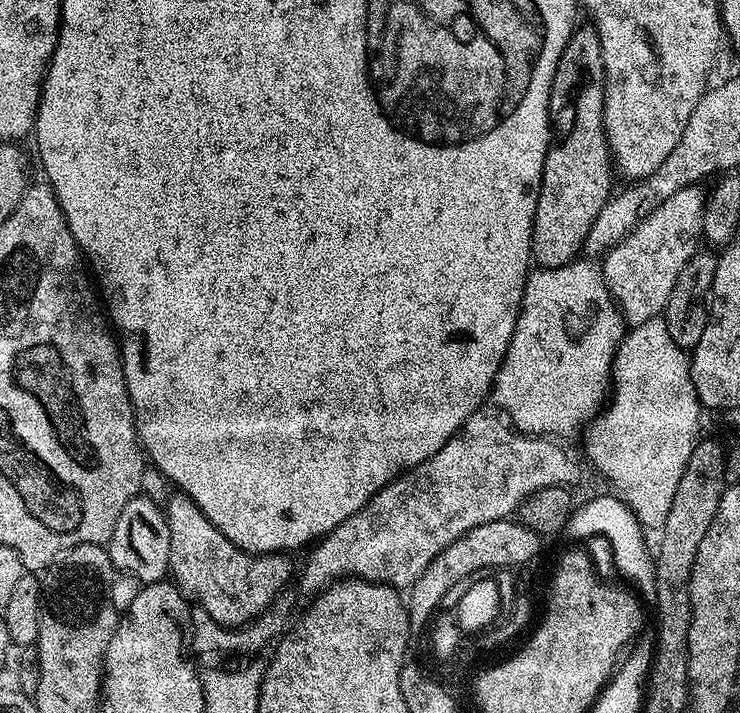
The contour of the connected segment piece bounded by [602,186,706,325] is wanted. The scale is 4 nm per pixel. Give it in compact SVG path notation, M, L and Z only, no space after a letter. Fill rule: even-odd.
M693 186L678 190L656 209L645 214L635 228L623 240L608 249L603 257L604 281L608 292L616 301L620 315L629 325L644 324L655 316L657 319L663 313L666 302L670 298L670 290L674 290L674 282L678 279L682 266L686 266L686 262L690 262L692 255L698 251L696 239L699 241L704 231L704 201L706 199L705 189L701 188Z

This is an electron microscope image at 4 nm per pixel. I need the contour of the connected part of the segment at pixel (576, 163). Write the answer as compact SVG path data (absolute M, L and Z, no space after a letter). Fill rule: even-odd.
M592 84L592 88L580 96L576 132L568 136L564 148L548 152L544 163L532 231L532 259L539 267L566 266L581 255L584 239L613 191L612 176L614 156L604 133L604 92L596 92L596 84Z

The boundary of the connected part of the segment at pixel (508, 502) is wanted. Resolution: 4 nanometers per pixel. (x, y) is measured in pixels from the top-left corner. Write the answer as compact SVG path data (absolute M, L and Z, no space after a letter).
M484 415L471 416L463 428L453 434L450 442L438 450L438 454L391 480L374 494L374 498L370 498L370 502L366 502L366 506L362 506L362 510L350 514L346 522L323 537L311 549L313 552L309 554L304 569L301 572L299 569L299 591L312 598L345 578L391 584L397 590L411 589L426 566L430 566L430 562L434 562L434 558L438 558L438 554L462 534L474 530L474 526L509 519L538 490L572 486L579 478L580 468L575 458L560 445L563 443L546 436L519 432L503 415Z

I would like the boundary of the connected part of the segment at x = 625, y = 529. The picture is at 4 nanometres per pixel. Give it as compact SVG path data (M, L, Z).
M598 496L581 507L580 505L573 511L571 518L567 520L565 528L565 537L572 540L587 541L595 535L602 535L612 546L613 560L616 564L617 571L622 575L632 578L638 586L639 595L648 599L648 602L656 599L656 574L655 563L651 551L647 550L644 540L644 528L635 514L629 510L628 505L619 497Z

